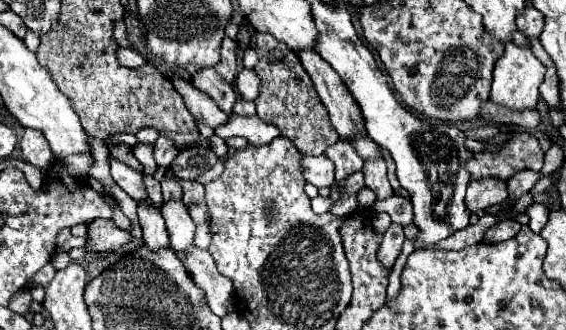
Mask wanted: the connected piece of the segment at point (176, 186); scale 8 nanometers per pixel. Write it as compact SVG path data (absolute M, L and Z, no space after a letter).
M163 179L161 181L163 185L163 197L165 199L181 199L183 197L183 189L181 189L181 183L175 181L175 179Z

